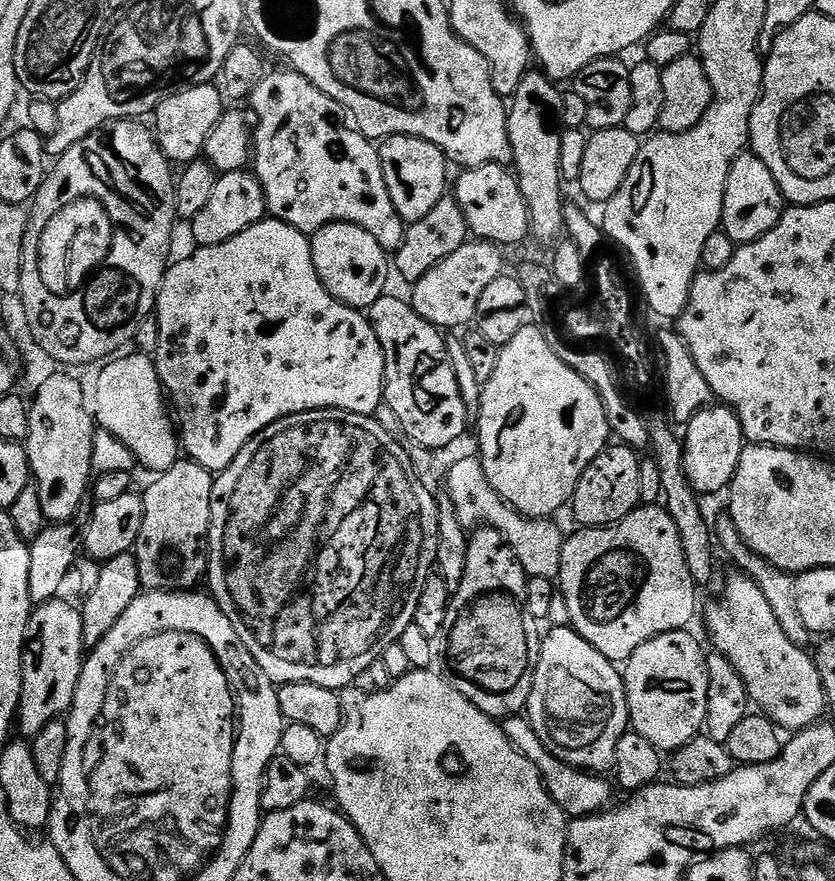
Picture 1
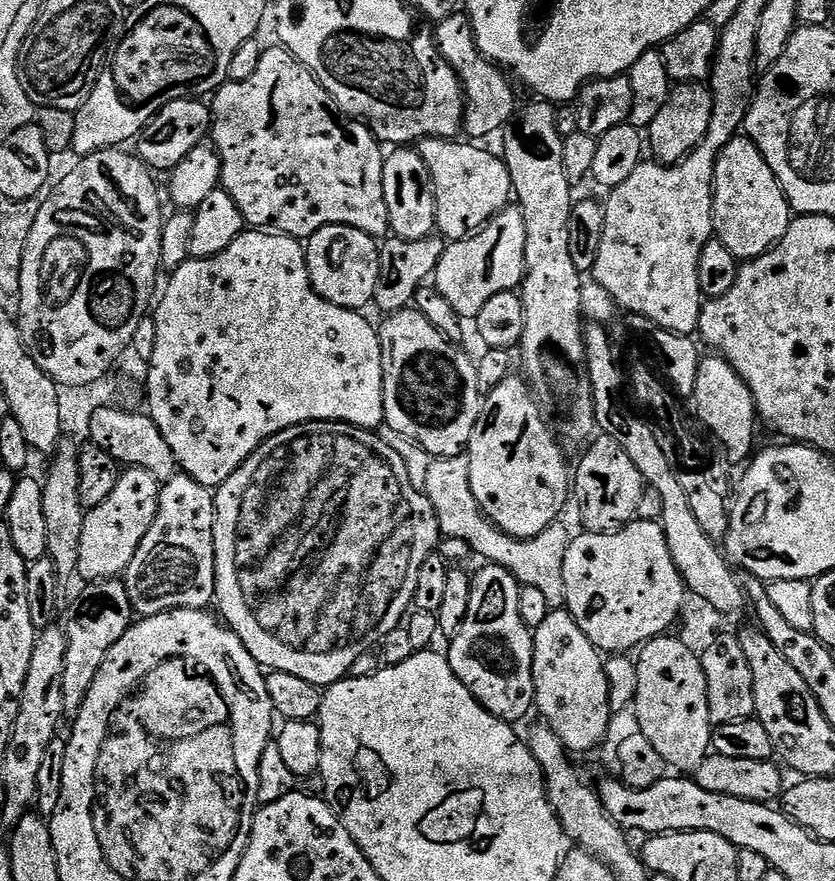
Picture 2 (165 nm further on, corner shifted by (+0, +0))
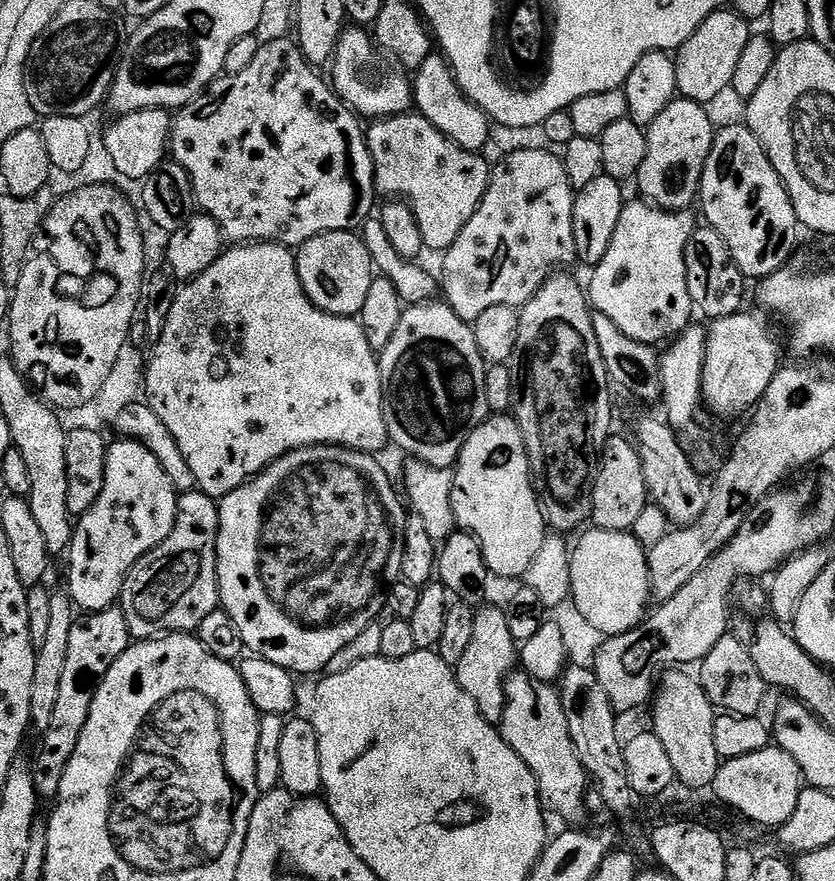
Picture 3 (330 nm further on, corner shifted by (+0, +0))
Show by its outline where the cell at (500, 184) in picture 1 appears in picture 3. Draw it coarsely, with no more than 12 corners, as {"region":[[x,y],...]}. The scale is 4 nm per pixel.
{"region":[[412,110],[366,135],[377,193],[447,252],[492,168]]}

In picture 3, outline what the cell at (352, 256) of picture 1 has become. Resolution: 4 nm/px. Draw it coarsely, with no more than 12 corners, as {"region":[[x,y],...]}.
{"region":[[355,231],[299,245],[298,278],[320,309],[359,317],[374,279]]}

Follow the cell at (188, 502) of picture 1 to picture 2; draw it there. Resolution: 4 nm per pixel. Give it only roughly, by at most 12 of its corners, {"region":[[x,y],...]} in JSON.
{"region":[[178,474],[122,577],[143,618],[216,599],[216,497]]}

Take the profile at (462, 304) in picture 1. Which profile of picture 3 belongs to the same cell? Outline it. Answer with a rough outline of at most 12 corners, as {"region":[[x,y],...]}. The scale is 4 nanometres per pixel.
{"region":[[563,159],[492,168],[443,253],[442,296],[474,322],[519,310],[577,263]]}

